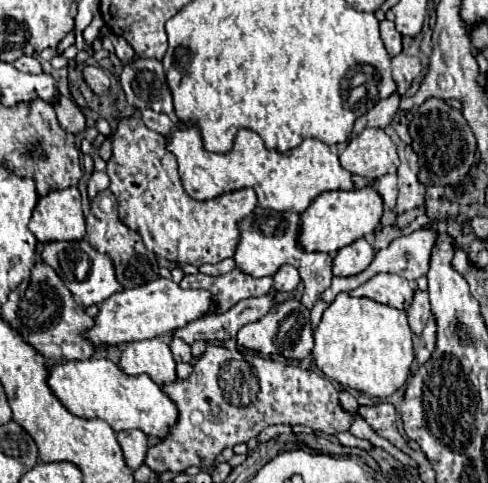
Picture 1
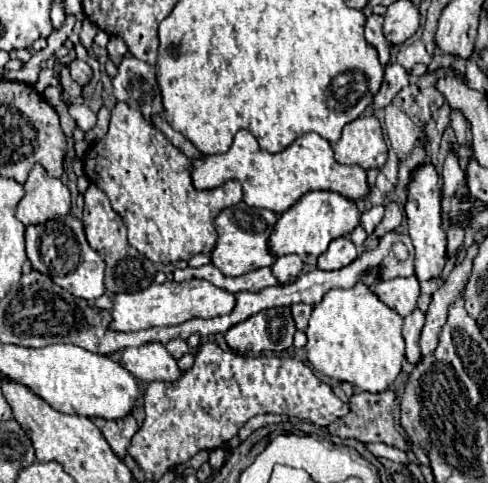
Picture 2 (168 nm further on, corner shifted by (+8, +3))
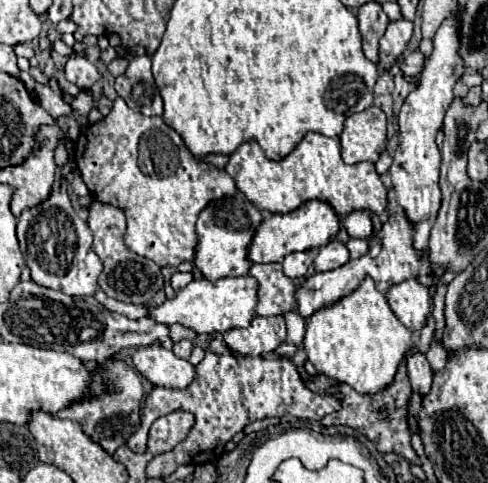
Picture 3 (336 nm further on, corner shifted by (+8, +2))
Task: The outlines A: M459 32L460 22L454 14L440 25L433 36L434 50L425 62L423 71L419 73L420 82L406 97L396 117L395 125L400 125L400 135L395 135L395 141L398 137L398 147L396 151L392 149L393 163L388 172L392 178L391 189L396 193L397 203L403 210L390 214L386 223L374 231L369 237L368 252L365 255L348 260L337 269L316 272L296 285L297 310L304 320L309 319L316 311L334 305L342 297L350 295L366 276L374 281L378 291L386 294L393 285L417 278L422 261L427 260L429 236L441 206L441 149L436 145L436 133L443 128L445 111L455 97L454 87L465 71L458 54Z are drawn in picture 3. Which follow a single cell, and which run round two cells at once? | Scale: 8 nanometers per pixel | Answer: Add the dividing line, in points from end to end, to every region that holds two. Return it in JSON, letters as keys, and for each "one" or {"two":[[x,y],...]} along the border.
{"A":{"two":[[403,209],[413,225],[412,244],[426,252]]}}

